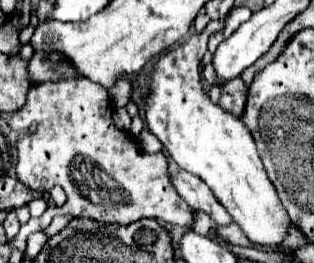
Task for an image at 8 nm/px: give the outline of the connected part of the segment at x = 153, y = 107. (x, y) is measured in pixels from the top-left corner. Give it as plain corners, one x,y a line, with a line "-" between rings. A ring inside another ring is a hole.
223,18
209,22
209,26
197,34
191,36
183,42
183,46
179,46
175,50
175,54
165,54
153,74
151,74
151,94
145,100
145,120
149,130
161,140
161,144
165,146
167,154
187,172
199,176
201,180
205,180
205,184
211,188
211,192
215,194
215,198
229,210
233,222
245,232
245,236
251,240
251,244
257,246
279,246
283,244
283,240
287,240
289,236
289,228
291,228
291,220
287,210
283,208
275,186
271,184
271,180
265,174
265,168
261,164
261,158
255,150
255,142
249,134
249,130
245,128
245,124
231,116
229,112
223,112
217,104
209,102
205,90
201,88
201,58
207,50
207,40
209,34
215,30
221,30
223,26

